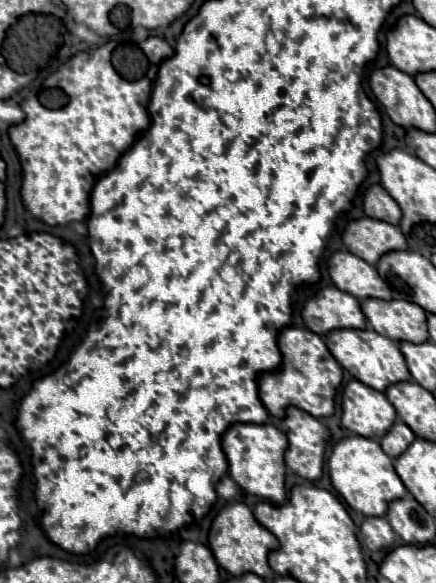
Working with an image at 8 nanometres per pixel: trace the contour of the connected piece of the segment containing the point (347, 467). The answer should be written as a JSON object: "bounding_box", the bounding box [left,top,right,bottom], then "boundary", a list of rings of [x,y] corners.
{"bounding_box":[328,435,406,517],"boundary":[[[352,435],[346,439],[340,439],[328,459],[330,479],[334,489],[344,497],[344,501],[364,513],[366,517],[380,517],[388,509],[388,501],[394,501],[396,497],[406,495],[406,487],[400,481],[398,473],[394,471],[392,459],[382,451],[380,443],[368,437]]]}

